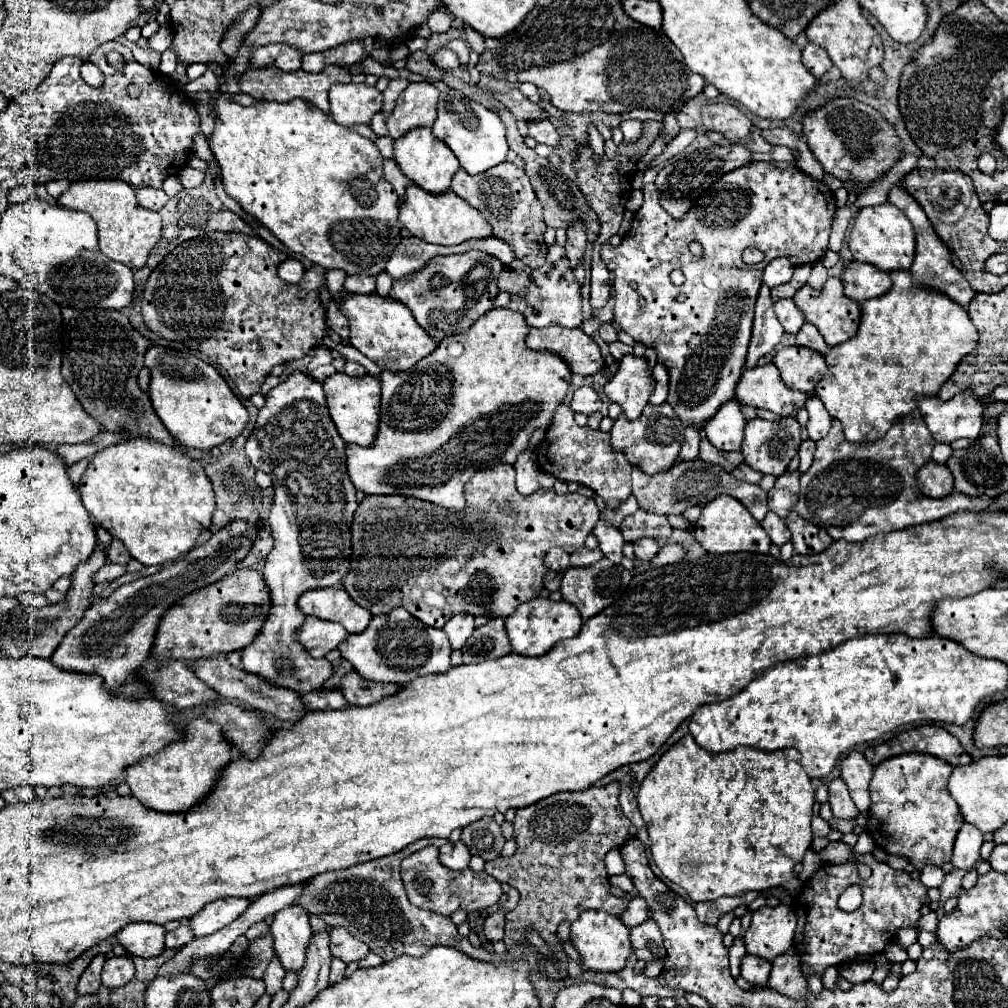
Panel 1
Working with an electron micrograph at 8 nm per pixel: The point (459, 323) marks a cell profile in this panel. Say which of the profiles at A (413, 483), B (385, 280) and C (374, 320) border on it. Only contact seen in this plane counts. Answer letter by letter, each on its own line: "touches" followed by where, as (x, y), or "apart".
A: touches (467, 328)
B: touches (391, 287)
C: touches (414, 317)

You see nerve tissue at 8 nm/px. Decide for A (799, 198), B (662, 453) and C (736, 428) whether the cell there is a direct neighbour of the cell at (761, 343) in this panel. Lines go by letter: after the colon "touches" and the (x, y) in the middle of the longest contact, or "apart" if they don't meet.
A: touches (747, 347)
B: apart
C: apart

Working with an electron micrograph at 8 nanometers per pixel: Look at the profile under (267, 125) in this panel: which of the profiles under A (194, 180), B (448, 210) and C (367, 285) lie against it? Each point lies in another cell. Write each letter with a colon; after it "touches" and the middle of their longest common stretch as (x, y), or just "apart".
A: apart
B: touches (398, 214)
C: touches (362, 273)

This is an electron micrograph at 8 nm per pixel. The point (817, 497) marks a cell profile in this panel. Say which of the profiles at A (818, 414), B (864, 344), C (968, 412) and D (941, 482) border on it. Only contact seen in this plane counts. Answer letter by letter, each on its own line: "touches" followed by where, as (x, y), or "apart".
A: touches (827, 432)
B: touches (876, 439)
C: touches (927, 426)
D: touches (921, 491)

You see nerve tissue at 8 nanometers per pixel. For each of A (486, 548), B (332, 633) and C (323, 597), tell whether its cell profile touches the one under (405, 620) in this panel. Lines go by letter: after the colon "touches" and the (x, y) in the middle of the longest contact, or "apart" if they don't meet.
A: touches (411, 615)
B: touches (343, 642)
C: touches (364, 629)

